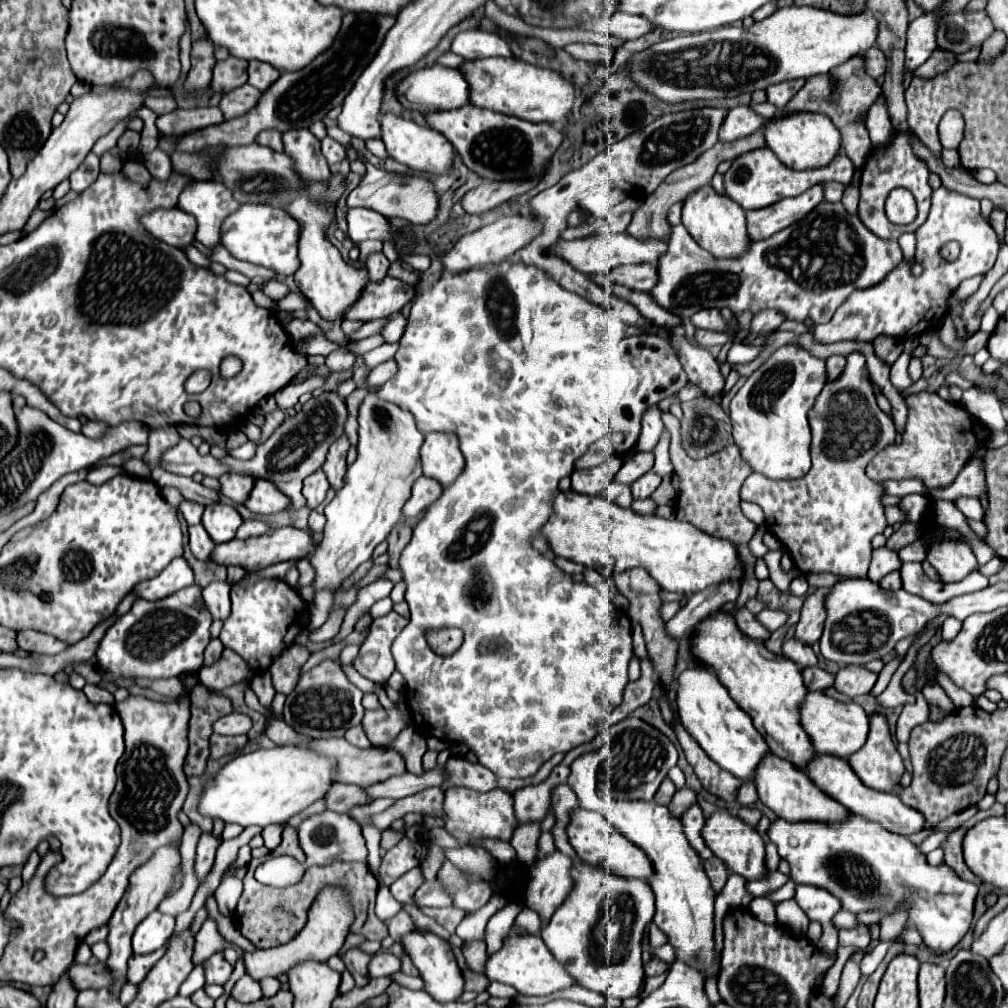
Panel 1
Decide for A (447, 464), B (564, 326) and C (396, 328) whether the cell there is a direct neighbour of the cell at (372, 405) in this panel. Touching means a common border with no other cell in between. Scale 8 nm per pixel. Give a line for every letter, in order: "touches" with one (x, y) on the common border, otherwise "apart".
A: touches (420, 456)
B: touches (402, 409)
C: apart

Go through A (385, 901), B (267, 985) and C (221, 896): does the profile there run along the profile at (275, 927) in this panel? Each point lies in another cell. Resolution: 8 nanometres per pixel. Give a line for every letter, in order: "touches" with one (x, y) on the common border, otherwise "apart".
A: touches (374, 905)
B: apart
C: touches (239, 897)

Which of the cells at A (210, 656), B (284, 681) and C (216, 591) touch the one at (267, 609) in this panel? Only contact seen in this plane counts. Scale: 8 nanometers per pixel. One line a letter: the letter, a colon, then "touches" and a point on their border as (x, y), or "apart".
A: touches (221, 642)
B: touches (279, 655)
C: touches (230, 604)

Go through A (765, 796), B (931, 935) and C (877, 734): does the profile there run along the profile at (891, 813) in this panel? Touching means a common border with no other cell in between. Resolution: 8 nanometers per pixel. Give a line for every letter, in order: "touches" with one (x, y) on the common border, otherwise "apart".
A: touches (826, 792)
B: touches (879, 824)
C: touches (863, 783)

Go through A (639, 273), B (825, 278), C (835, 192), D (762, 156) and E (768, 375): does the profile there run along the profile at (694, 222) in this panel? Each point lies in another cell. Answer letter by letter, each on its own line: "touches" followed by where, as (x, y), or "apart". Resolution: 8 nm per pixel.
A: apart
B: touches (709, 252)
C: apart
D: touches (735, 201)
E: apart

